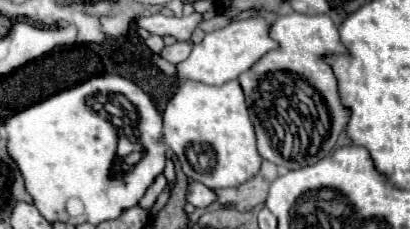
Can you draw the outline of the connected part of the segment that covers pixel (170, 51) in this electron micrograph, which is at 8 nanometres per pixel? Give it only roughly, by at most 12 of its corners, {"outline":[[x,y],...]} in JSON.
{"outline":[[191,42],[165,46],[161,56],[179,64],[191,54]]}

